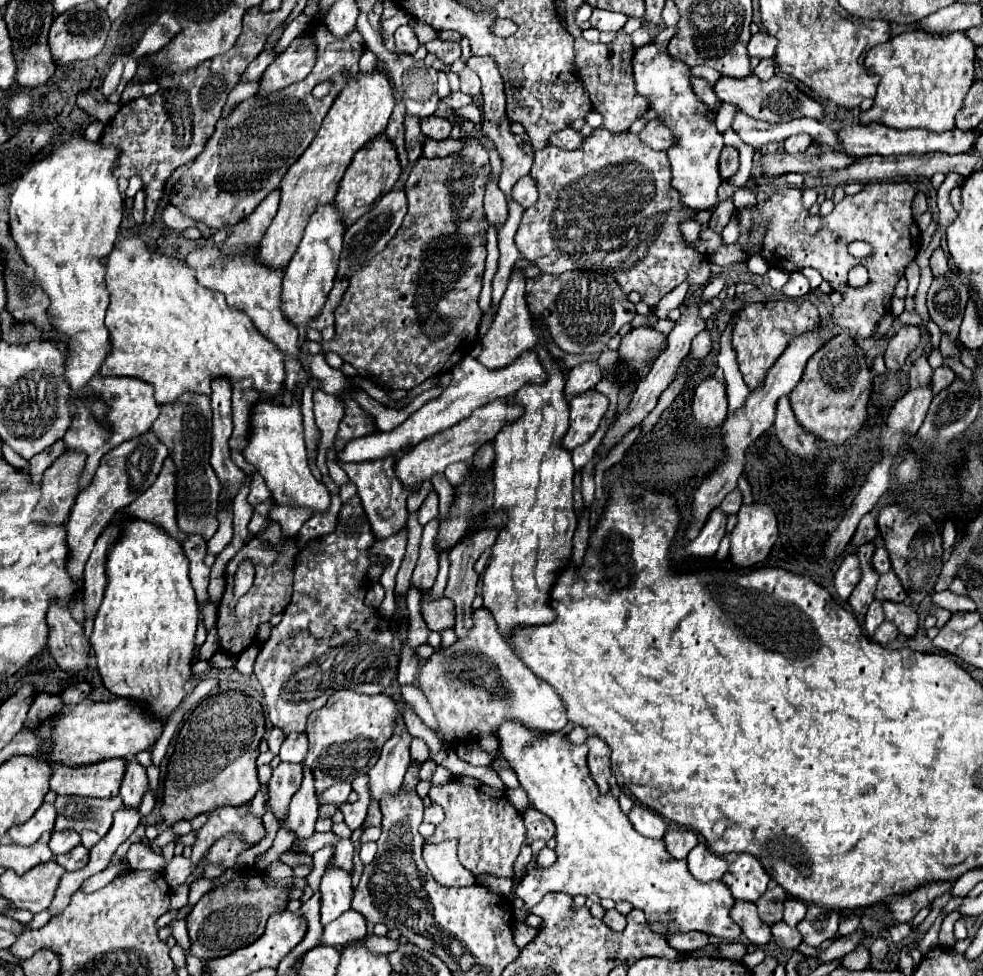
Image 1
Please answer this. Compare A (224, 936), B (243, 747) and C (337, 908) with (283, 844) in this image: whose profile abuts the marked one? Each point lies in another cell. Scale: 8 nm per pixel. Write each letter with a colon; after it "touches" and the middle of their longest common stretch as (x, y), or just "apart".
A: touches (258, 869)
B: apart
C: apart

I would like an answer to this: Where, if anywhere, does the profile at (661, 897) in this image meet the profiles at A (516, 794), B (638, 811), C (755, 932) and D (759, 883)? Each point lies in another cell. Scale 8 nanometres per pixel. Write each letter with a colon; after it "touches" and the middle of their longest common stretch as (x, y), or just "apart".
A: touches (525, 794)
B: touches (639, 832)
C: touches (732, 919)
D: touches (728, 889)

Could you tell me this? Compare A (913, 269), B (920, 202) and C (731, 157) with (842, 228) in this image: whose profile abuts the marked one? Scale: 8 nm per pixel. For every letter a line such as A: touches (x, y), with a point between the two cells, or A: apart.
A: touches (906, 268)
B: touches (911, 205)
C: apart

